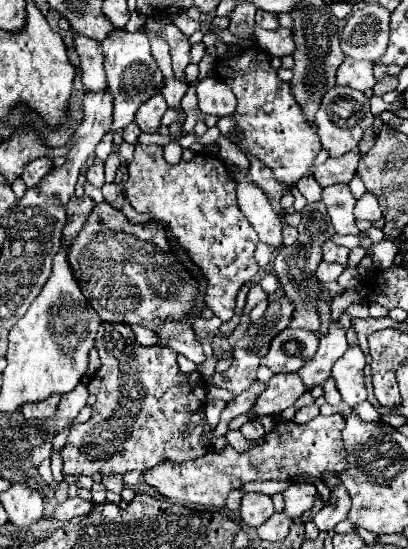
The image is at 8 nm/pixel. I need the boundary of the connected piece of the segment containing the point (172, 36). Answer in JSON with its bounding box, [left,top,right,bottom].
[156,24,190,84]

